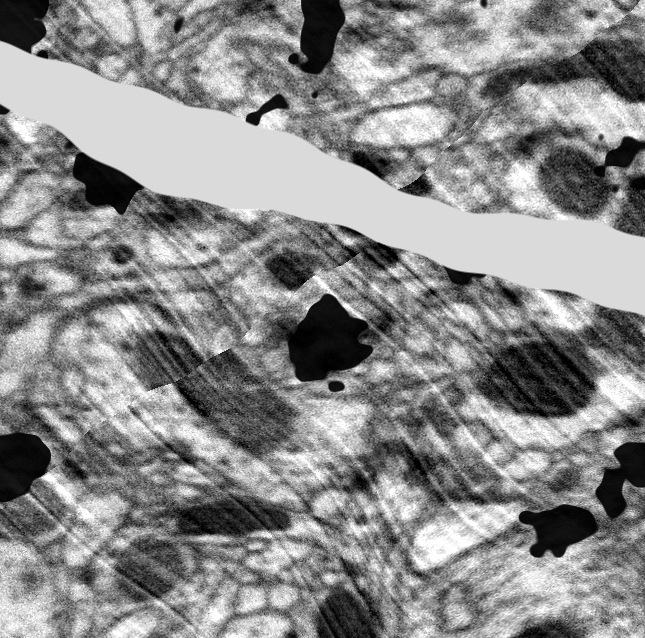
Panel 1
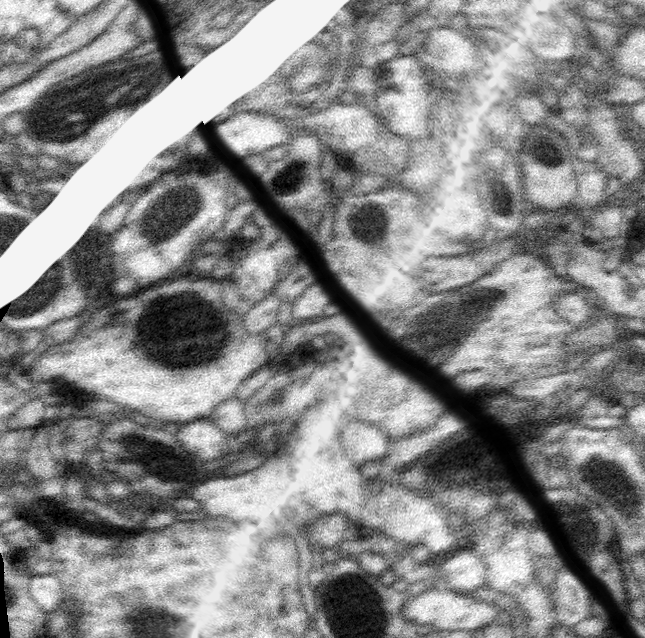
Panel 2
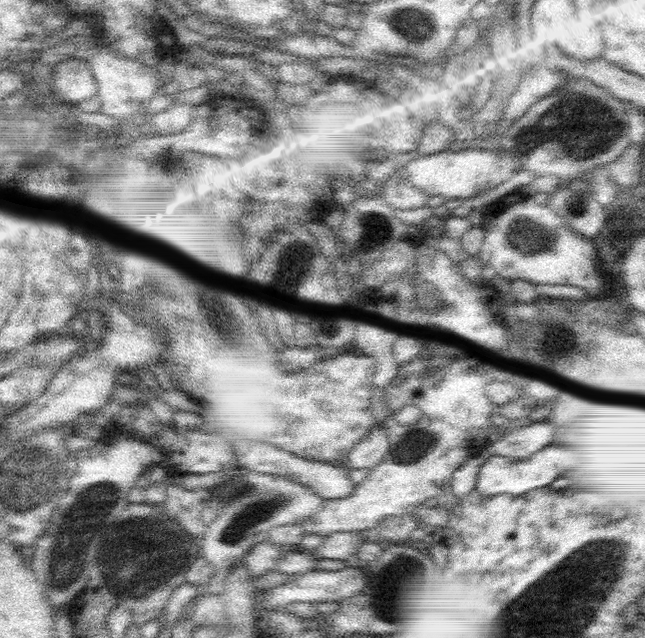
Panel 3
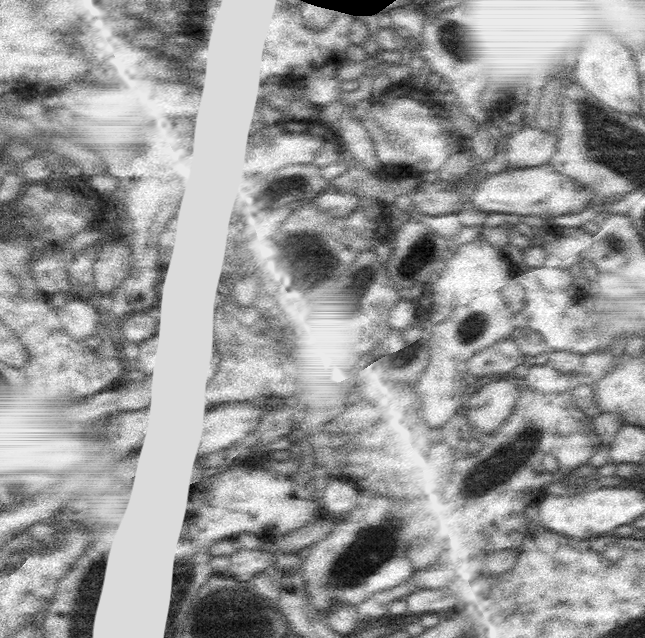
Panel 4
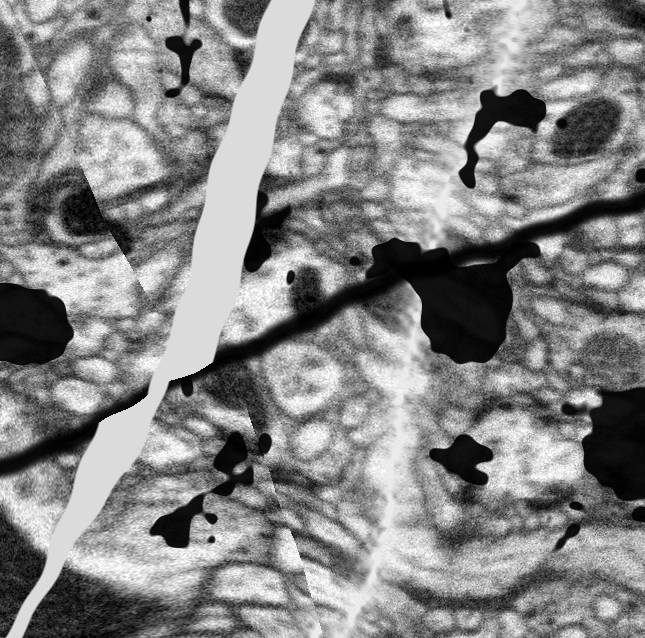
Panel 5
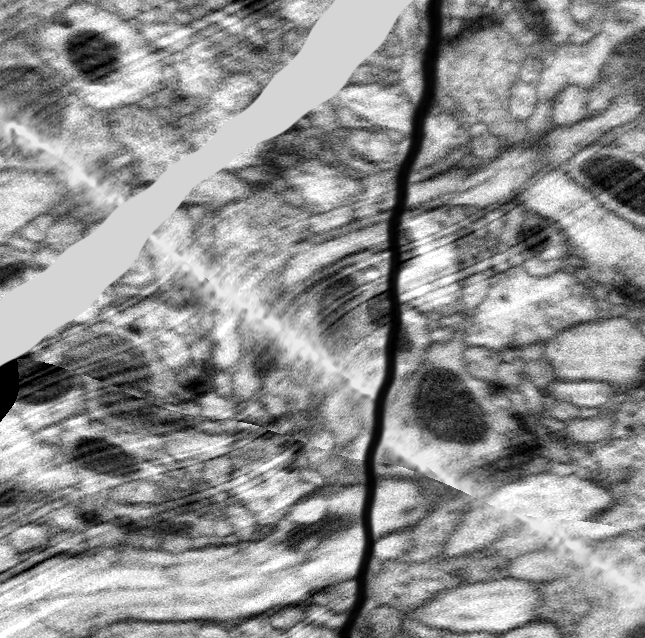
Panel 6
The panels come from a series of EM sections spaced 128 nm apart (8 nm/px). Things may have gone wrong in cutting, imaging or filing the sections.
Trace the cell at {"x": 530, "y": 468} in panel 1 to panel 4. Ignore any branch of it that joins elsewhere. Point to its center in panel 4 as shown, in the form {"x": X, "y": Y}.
{"x": 632, "y": 444}

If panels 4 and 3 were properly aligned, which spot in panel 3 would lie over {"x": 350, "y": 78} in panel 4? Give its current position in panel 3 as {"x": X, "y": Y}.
{"x": 290, "y": 55}

